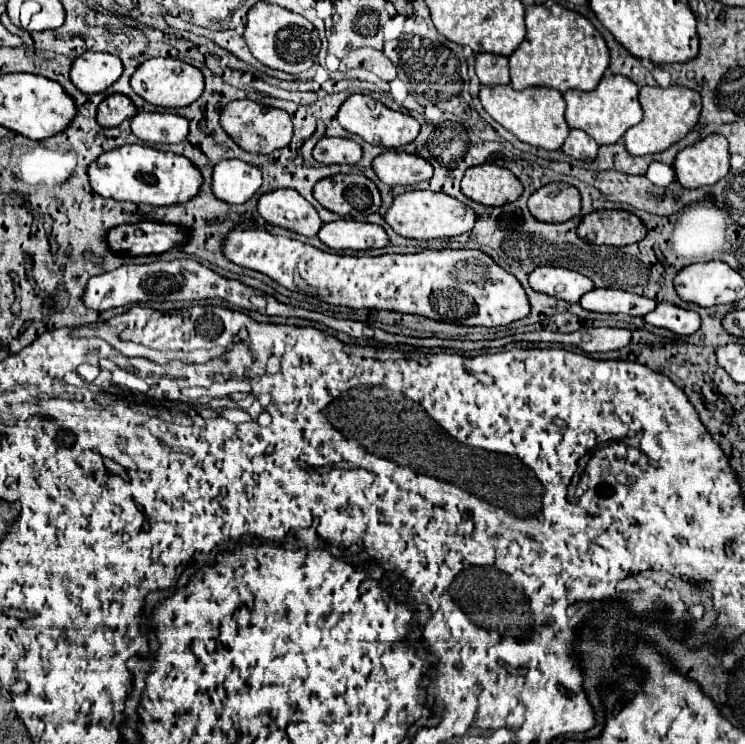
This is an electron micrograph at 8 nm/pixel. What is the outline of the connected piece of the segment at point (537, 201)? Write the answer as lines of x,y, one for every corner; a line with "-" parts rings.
553,182
529,196
529,210
539,222
559,224
579,216
581,194
575,186
565,182

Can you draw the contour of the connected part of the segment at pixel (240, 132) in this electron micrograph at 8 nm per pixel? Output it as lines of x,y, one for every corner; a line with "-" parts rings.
251,100
229,102
221,112
221,126
239,148
255,154
271,154
277,148
285,148
293,138
293,124
285,110
267,108

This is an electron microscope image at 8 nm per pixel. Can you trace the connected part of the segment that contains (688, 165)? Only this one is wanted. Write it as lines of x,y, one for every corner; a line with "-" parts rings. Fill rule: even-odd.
711,134
679,152
675,174
683,188
709,186
729,172
729,144
721,134

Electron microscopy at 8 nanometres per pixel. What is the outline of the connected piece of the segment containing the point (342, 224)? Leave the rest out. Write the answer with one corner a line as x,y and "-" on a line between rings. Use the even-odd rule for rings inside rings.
335,220
323,224
317,238
327,244
331,250
375,250
389,244
387,232
383,226
355,222
355,220

